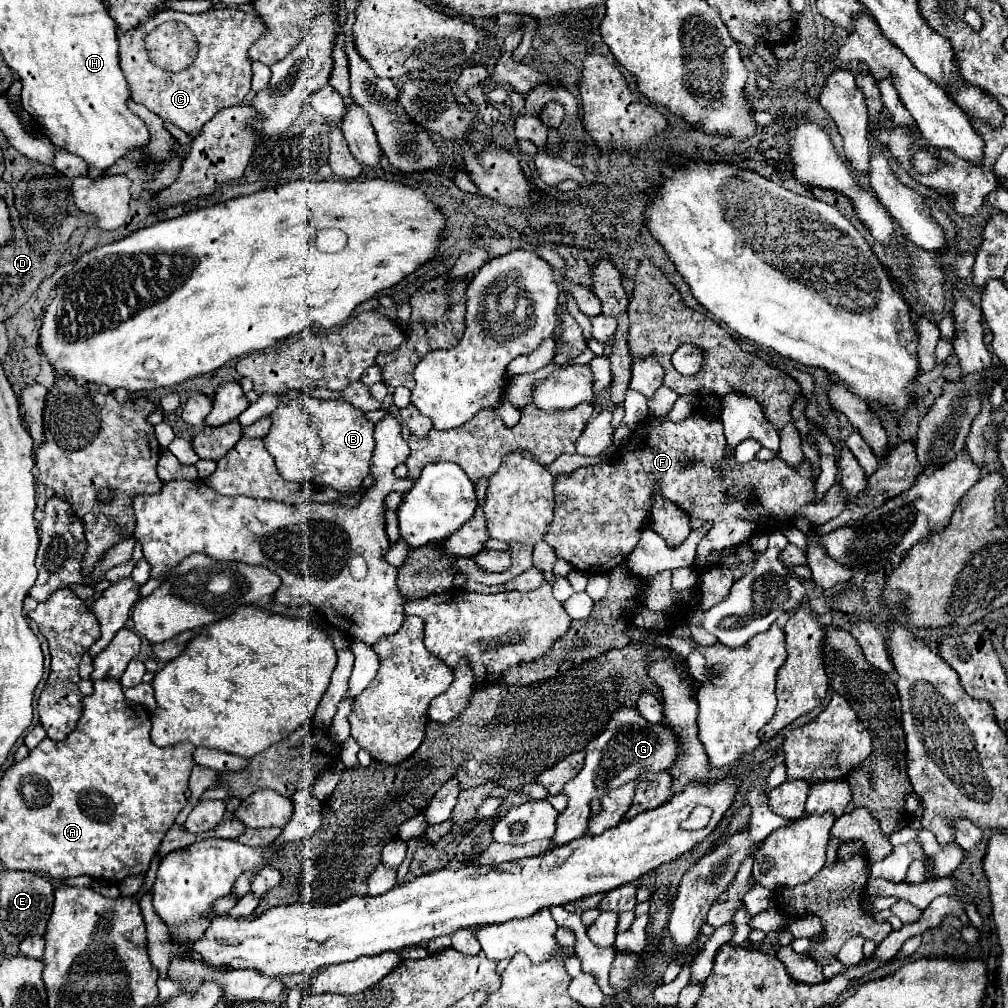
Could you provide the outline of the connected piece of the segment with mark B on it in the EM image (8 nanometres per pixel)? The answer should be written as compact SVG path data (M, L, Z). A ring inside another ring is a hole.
M300 394L288 402L280 402L270 414L272 426L264 438L266 450L274 456L278 474L286 482L312 482L318 488L332 488L340 496L352 496L362 488L362 480L370 474L370 462L374 452L374 428L376 424L366 418L366 414L346 400L320 400L314 396Z

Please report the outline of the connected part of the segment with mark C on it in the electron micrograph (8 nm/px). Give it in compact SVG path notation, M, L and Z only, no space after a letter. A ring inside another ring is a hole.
M216 8L200 14L186 14L176 10L162 10L156 18L142 22L136 30L120 34L120 68L128 80L132 100L144 104L148 110L158 114L162 120L170 120L180 130L192 134L200 132L202 126L222 108L244 102L250 92L250 58L248 48L266 34L268 28L260 16L234 10L234 8ZM164 22L182 22L198 40L196 60L180 72L166 72L164 68L152 64L146 50L146 36Z

